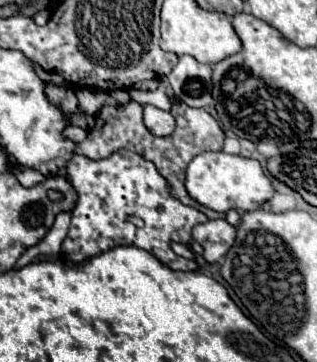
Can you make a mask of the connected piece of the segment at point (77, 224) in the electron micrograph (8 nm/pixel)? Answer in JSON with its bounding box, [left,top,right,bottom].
[61,150,209,270]

